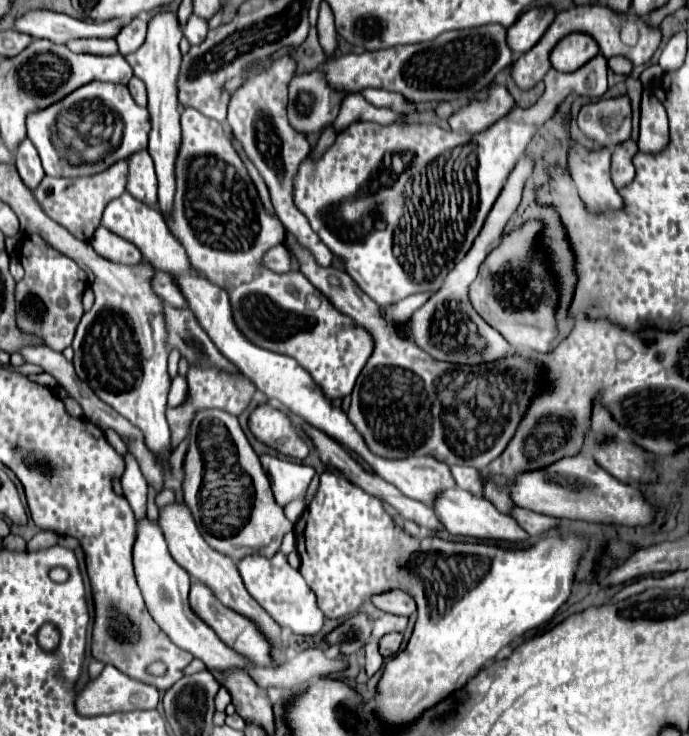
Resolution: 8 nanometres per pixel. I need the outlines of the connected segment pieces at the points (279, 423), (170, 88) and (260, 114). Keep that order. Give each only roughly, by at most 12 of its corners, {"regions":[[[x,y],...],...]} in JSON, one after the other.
{"regions":[[[268,401],[248,425],[258,441],[306,459],[306,441],[290,417]],[[174,13],[148,23],[126,55],[146,83],[148,153],[158,209],[172,215],[182,145],[178,73],[182,29]],[[292,57],[232,93],[228,125],[274,211],[320,267],[334,255],[292,203],[310,153],[286,119]]]}

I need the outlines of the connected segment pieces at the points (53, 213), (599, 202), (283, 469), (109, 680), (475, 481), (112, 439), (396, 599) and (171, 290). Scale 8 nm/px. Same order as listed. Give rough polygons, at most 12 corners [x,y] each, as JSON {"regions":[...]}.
{"regions":[[[128,159],[88,179],[44,177],[48,217],[90,241],[108,201],[126,191]],[[574,145],[568,167],[590,213],[624,209],[608,175],[610,149]],[[264,453],[276,503],[282,507],[308,489],[314,467]],[[112,665],[76,699],[82,715],[156,709],[158,689]],[[464,465],[450,467],[460,489],[480,493],[484,487],[482,473]],[[104,431],[107,441],[123,458],[127,447],[116,431]],[[404,591],[372,597],[380,611],[410,617],[414,599]],[[156,273],[156,293],[174,307],[186,307],[176,277]]]}

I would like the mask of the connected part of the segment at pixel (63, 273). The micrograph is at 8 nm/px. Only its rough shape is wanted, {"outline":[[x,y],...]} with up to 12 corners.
{"outline":[[40,235],[20,247],[16,325],[70,347],[86,271]]}

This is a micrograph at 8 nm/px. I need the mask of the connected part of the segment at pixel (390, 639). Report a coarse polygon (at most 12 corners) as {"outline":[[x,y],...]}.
{"outline":[[388,633],[380,639],[384,659],[398,653],[402,633]]}

